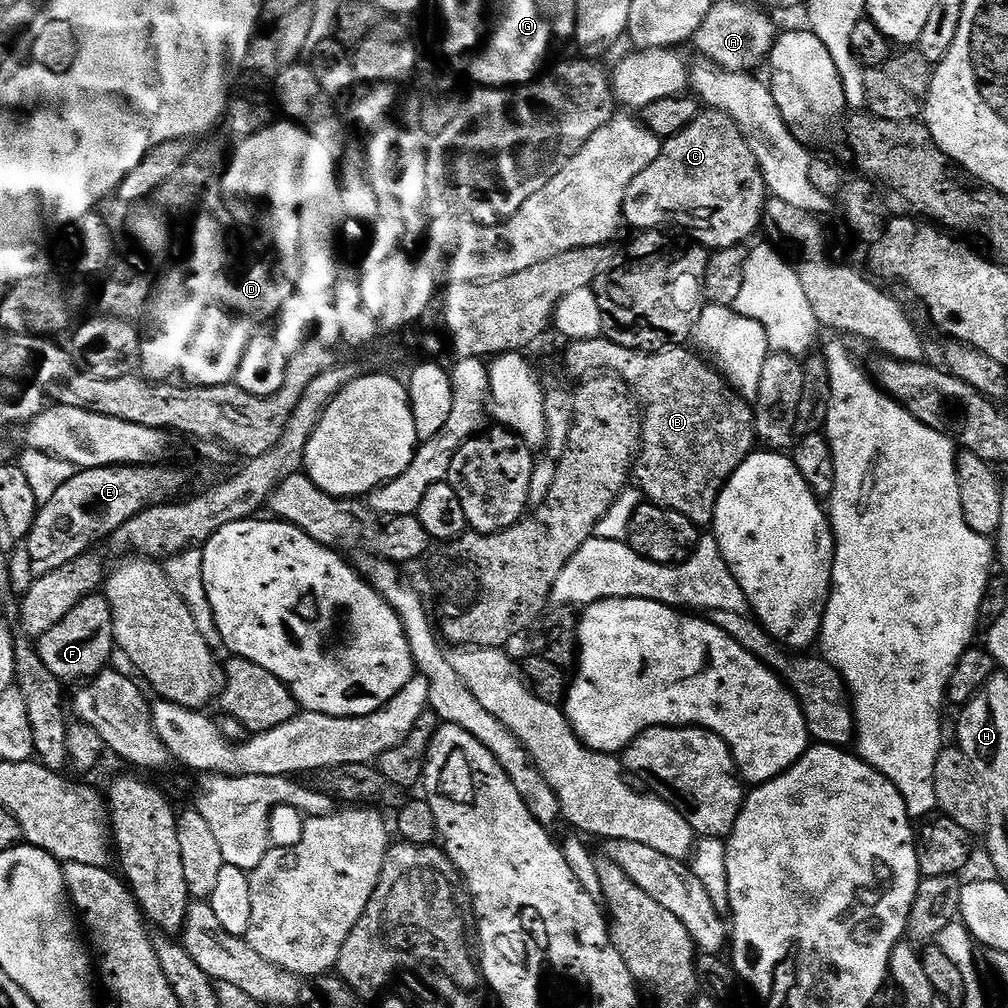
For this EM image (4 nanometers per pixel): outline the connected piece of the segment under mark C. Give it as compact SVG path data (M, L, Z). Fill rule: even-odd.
M704 110L694 122L690 122L690 126L686 126L686 130L682 130L682 134L667 137L660 145L658 158L654 158L654 162L650 162L650 166L646 166L646 170L642 170L642 174L638 174L638 178L634 178L624 199L624 222L629 229L632 227L636 228L635 230L679 230L691 237L695 243L703 244L709 250L729 248L735 244L748 242L748 239L755 234L756 227L758 229L761 227L764 218L764 205L769 196L768 187L764 184L764 175L760 172L760 163L756 160L756 155L752 152L747 137L740 133L740 127L725 112Z

